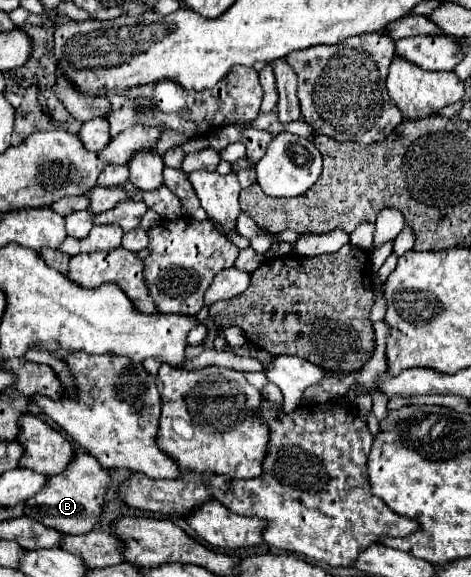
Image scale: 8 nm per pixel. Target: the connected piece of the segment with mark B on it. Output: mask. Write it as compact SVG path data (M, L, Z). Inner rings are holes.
M78 450L66 470L60 472L60 476L48 476L46 488L24 502L24 514L62 534L86 534L98 522L98 516L102 512L102 496L106 494L108 482L110 476L98 464L98 460L94 460L84 450Z

